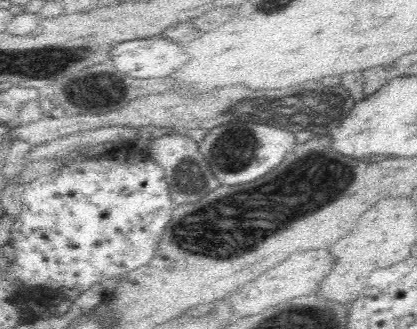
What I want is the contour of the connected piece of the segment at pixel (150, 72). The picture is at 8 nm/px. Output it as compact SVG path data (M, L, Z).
M155 35L112 46L110 60L123 74L144 79L167 77L189 58L179 44Z

